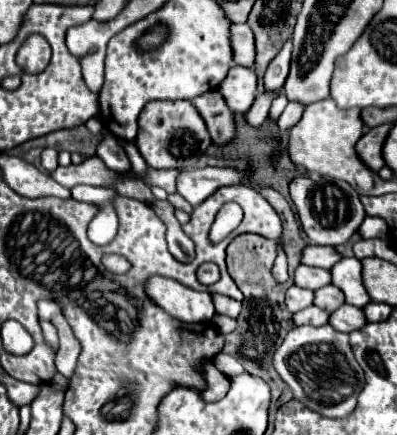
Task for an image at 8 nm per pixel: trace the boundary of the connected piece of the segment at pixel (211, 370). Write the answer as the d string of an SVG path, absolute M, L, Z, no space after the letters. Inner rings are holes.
M212 363L206 365L204 375L206 375L208 387L206 387L206 391L202 391L202 399L204 401L220 401L230 389L230 379L224 377Z

